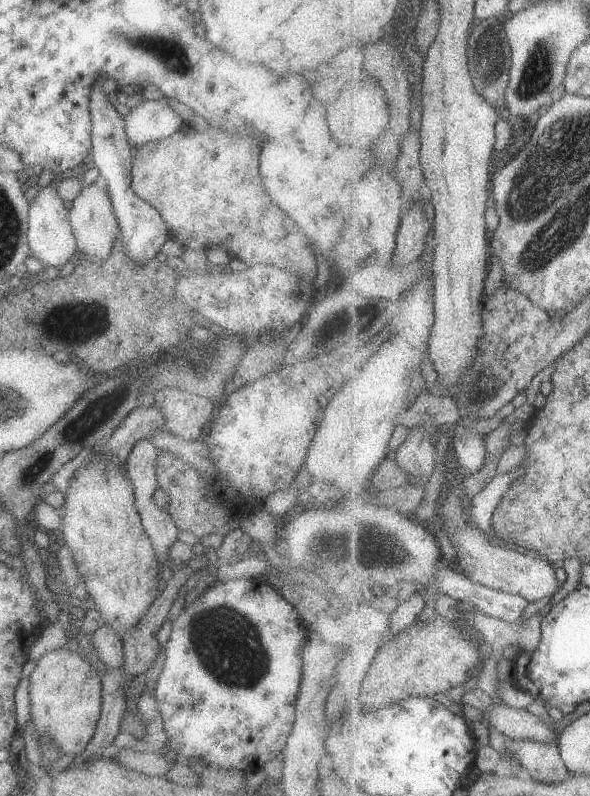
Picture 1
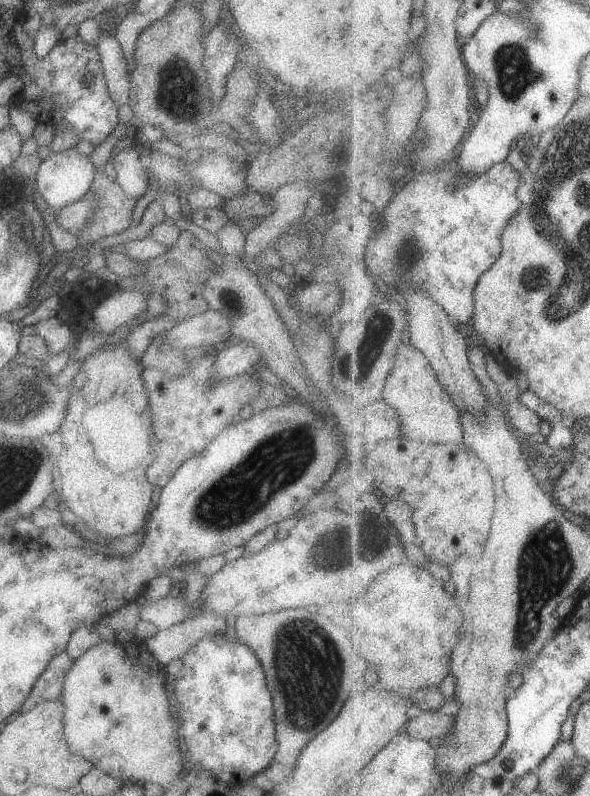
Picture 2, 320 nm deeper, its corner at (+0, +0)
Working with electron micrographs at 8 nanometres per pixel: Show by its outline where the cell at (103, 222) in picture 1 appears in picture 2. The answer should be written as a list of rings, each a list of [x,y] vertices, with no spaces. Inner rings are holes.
[[[132,140],[127,149],[118,151],[111,158],[116,173],[114,182],[121,188],[123,196],[127,196],[131,200],[141,197],[148,187],[146,164],[138,156],[135,144],[136,142]]]

